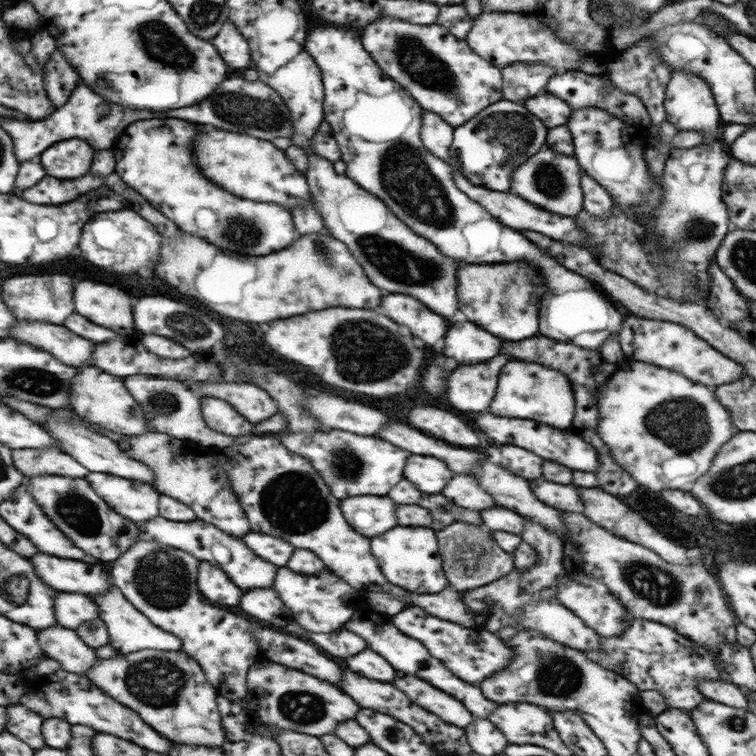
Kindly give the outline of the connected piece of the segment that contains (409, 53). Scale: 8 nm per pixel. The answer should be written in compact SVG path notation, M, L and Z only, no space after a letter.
M378 15L378 18L366 25L366 28L362 30L362 45L364 45L364 50L372 55L374 62L383 69L383 72L391 77L394 81L399 81L402 87L412 96L415 97L420 103L420 107L428 112L433 112L439 114L447 124L454 125L456 127L463 126L465 123L469 123L472 119L486 108L491 107L491 104L498 103L499 100L503 99L503 73L500 66L495 65L489 60L484 59L483 56L480 56L479 53L475 51L467 43L467 40L460 39L456 37L449 28L444 27L439 24L416 24L411 23L402 19L390 15Z

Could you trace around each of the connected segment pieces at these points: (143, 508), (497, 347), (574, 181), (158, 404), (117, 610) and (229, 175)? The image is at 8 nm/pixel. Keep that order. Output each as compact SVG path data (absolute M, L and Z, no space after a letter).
M91 472L86 479L116 511L136 522L152 520L159 514L159 499L162 494L150 484L128 480L105 472Z
M470 321L450 323L440 349L459 364L488 362L503 350L503 339Z
M545 147L516 167L510 192L548 211L574 218L583 210L582 174L582 166L573 154L564 155Z
M127 376L125 378L128 380L127 385L132 395L144 408L144 415L147 416L151 431L166 433L184 442L195 441L204 447L205 451L215 448L222 450L226 446L236 444L234 441L236 437L230 438L208 428L200 412L200 398L194 396L182 382L164 380L156 376Z
M115 586L113 592L100 596L95 601L102 608L102 619L108 624L111 645L115 646L122 654L130 655L144 650L181 651L183 641L176 637L174 633L159 628L145 613L140 613L118 586Z
M211 125L202 126L200 133L200 140L195 144L195 157L210 181L246 200L274 202L289 210L312 202L314 208L319 210L316 201L312 199L306 174L299 172L279 146L268 140L248 136L247 133L216 129Z

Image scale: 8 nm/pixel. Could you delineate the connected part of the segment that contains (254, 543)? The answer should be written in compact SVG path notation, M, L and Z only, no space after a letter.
M248 531L242 540L248 544L248 548L252 548L252 552L256 552L256 556L264 556L264 560L272 560L276 566L286 566L294 552L288 541L272 536L271 533Z

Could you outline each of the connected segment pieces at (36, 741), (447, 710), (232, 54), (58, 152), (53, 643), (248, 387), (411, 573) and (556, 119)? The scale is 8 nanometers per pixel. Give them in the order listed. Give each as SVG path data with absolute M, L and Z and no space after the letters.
M16 704L10 708L10 716L12 716L12 724L8 730L12 734L26 740L32 748L48 747L44 735L44 724L47 724L47 720L42 714L34 712L32 708L28 708L24 704Z
M402 676L402 678L392 680L392 684L398 690L406 692L412 702L416 702L422 708L426 708L428 712L440 716L448 724L466 728L474 720L474 716L466 710L466 706L460 700L452 698L450 694L430 686L428 682L416 678L416 676Z
M228 18L224 22L222 30L210 40L219 52L223 55L223 59L228 65L232 65L233 69L244 68L250 64L250 49L249 41L239 31L239 27Z
M68 140L52 146L44 156L44 166L56 178L80 178L90 174L96 150L88 140Z
M50 628L40 632L40 640L48 656L62 662L64 670L76 675L88 675L100 659L97 649L90 646L83 637L70 628Z
M218 382L196 386L202 396L220 396L220 400L232 400L252 424L262 423L278 412L278 404L254 384L236 384L236 382Z
M396 526L392 532L374 538L371 552L382 566L383 575L408 593L436 594L449 587L443 559L439 548L437 532L432 528L404 528Z
M542 92L522 102L531 113L548 126L548 130L568 123L572 116L571 105L552 93Z

